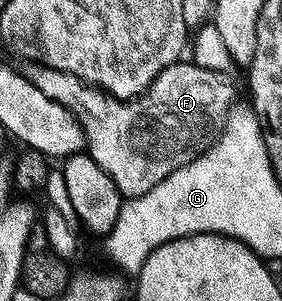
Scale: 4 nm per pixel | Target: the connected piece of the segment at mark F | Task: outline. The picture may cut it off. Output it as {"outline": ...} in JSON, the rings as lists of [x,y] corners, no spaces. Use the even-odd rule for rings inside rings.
{"outline":[[[39,62],[29,63],[26,75],[31,84],[38,86],[38,90],[46,94],[46,98],[58,102],[66,110],[72,112],[76,121],[84,127],[87,154],[92,156],[94,162],[113,179],[122,197],[131,198],[154,190],[154,186],[158,186],[158,182],[174,174],[174,170],[194,162],[203,152],[207,152],[209,146],[224,131],[228,112],[234,107],[237,97],[235,98],[236,88],[232,85],[231,75],[203,68],[195,62],[184,63],[177,62],[166,66],[166,70],[162,70],[154,78],[151,86],[133,100],[117,100],[116,97],[101,92],[99,88],[85,84],[82,78],[74,74],[45,68]]]}

